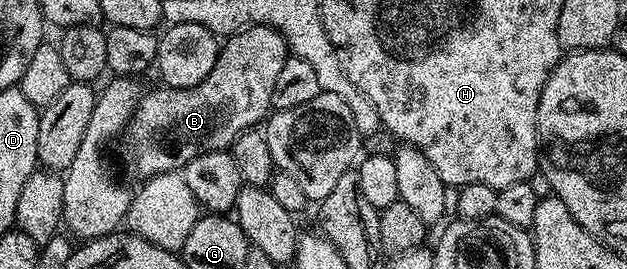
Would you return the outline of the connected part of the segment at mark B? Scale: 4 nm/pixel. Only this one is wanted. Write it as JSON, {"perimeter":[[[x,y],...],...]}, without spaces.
{"perimeter":[[[246,27],[220,46],[217,65],[213,65],[213,73],[209,73],[201,85],[193,85],[189,89],[159,85],[156,86],[156,91],[151,91],[148,95],[146,92],[121,135],[121,143],[127,146],[127,155],[131,158],[136,173],[150,177],[166,171],[177,171],[186,167],[198,155],[228,150],[231,142],[242,131],[252,130],[258,124],[255,122],[259,118],[262,120],[272,110],[273,84],[277,82],[277,76],[281,74],[281,68],[285,66],[288,57],[287,42],[281,33],[272,27]]]}

